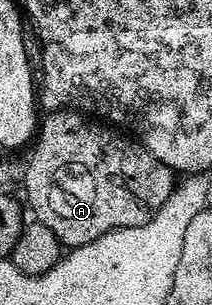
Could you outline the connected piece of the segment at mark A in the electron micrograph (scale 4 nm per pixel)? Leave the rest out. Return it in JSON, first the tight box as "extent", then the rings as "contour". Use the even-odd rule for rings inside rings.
{"extent":[23,109,175,248],"contour":[[[72,109],[50,111],[40,120],[35,132],[35,142],[32,144],[33,152],[25,163],[23,195],[32,218],[47,225],[47,229],[51,229],[55,237],[59,237],[62,248],[82,247],[94,243],[108,231],[118,231],[151,221],[151,217],[155,217],[155,213],[163,209],[175,190],[174,171],[163,165],[163,161],[155,158],[140,143],[124,137],[129,138],[120,130]]]}

